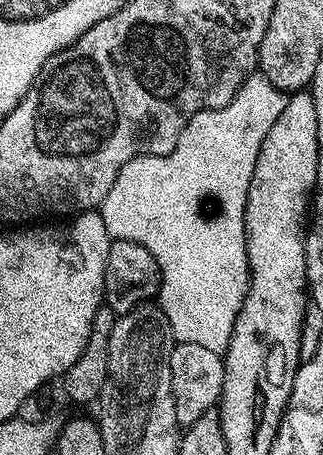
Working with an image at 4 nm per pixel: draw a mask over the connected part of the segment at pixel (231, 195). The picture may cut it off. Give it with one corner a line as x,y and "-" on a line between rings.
255,72
246,77
244,84
238,88
236,96
228,103
215,110
201,110
191,118
187,118
186,127
180,132
176,140
176,148
170,154
140,154
138,157
128,160
124,168
116,176
112,188
108,188
108,196
104,196
100,207
100,213
104,220
104,228
110,233
111,239
132,240
148,252
156,260
156,264
162,273
162,283
158,289
157,305
161,306
164,316
170,325
170,333
174,342
184,344
201,344
212,352
225,355
230,346
230,337
236,316
246,299
246,293
250,287
250,265
246,255
246,201
248,200
248,188
252,180
252,172
256,168
256,156
260,154
260,148
264,144
264,136
268,136
268,128
276,124
276,116
284,112
286,98
283,91
276,89
261,72

